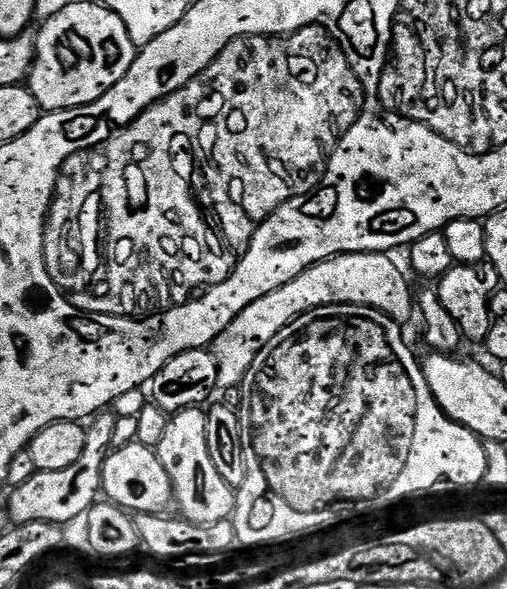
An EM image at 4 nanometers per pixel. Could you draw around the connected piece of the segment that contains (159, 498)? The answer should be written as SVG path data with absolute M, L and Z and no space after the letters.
M136 442L116 447L108 454L103 466L101 491L110 502L135 515L162 515L170 512L175 498L171 478L169 473L165 473L165 465L161 465L158 450Z

